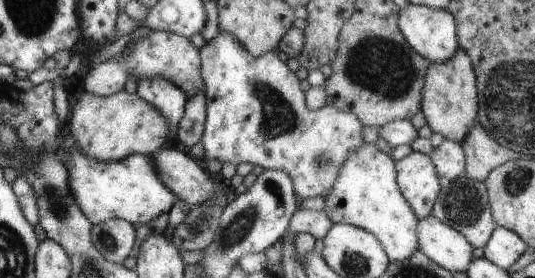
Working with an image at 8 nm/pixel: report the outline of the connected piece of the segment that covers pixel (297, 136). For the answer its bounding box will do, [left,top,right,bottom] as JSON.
[199,32,363,201]

